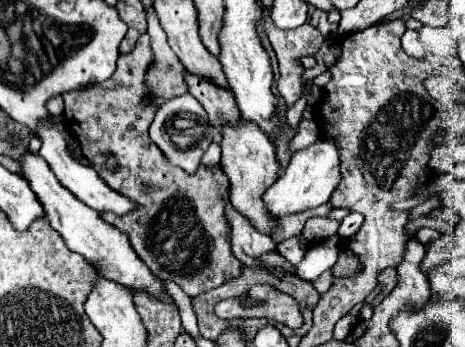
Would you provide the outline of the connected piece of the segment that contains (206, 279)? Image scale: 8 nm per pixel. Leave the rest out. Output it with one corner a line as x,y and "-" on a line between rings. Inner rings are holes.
143,34
133,52
119,56
117,70
107,82
63,94
63,114
67,126
83,144
83,156
89,158
107,186
139,204
139,210
125,216
103,212
103,220
129,236
133,250
157,278
177,282
193,298
237,278
243,268
231,254
231,242
227,242
223,206
229,202
229,178
221,168
211,170
203,164
195,174
187,174
179,166
171,166
163,158
163,152
149,140
147,130
157,104
145,76
153,64
151,38
-
107,156
117,160
115,170
105,166

